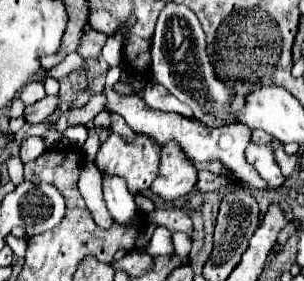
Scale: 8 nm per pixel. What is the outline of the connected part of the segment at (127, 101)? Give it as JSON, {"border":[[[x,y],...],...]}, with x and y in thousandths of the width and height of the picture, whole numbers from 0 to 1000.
{"border":[[[388,235],[362,242],[352,256],[342,338],[349,338],[349,395],[355,402],[382,402],[382,409],[408,416],[408,431],[421,438],[421,452],[441,473],[480,480],[480,488],[520,502],[526,516],[546,516],[559,502],[586,502],[586,516],[599,516],[605,544],[625,566],[651,573],[651,580],[730,573],[783,630],[783,644],[803,665],[822,665],[822,673],[882,673],[875,644],[862,644],[862,630],[849,623],[849,609],[829,587],[816,587],[816,573],[803,559],[803,530],[822,509],[822,459],[809,445],[743,445],[743,452],[724,452],[724,459],[691,459],[671,438],[658,438],[651,423],[612,423],[612,416],[599,416],[586,402],[539,402],[539,395],[493,388],[474,367],[474,352],[461,352],[447,331],[395,338],[388,324],[368,317],[391,285],[395,267],[398,249]]]}

